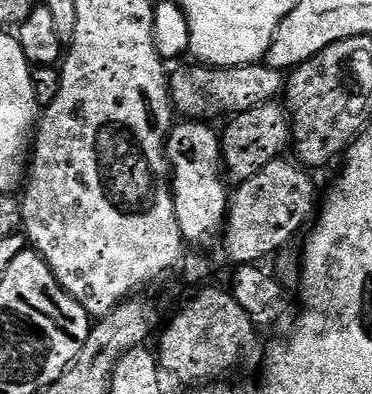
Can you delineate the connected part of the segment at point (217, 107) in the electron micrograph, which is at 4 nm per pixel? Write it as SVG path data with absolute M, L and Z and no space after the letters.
M265 63L245 64L235 68L211 68L209 66L193 66L194 68L182 68L178 73L171 75L168 80L168 96L172 101L173 107L183 112L186 118L210 118L206 116L218 116L221 112L237 114L247 112L261 104L269 104L275 99L274 96L283 91L284 76L279 69L271 68Z

